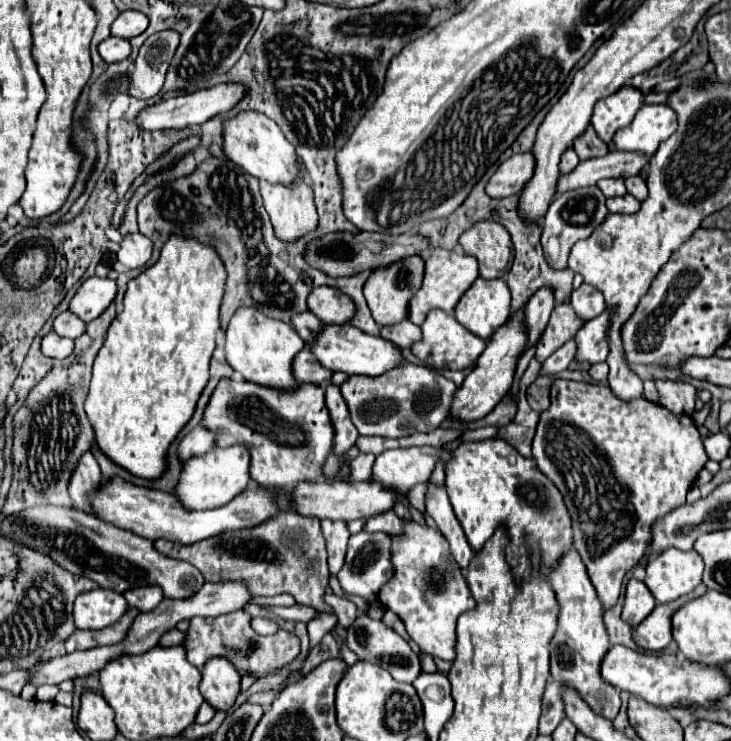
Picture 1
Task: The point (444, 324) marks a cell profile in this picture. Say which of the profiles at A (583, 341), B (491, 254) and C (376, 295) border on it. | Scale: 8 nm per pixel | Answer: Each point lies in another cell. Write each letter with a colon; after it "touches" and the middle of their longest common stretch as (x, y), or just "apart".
A: apart
B: apart
C: apart

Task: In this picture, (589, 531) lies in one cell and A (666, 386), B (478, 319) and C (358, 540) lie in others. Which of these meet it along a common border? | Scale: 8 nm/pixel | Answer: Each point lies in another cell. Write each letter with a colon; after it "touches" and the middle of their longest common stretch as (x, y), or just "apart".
A: touches (672, 411)
B: apart
C: apart

